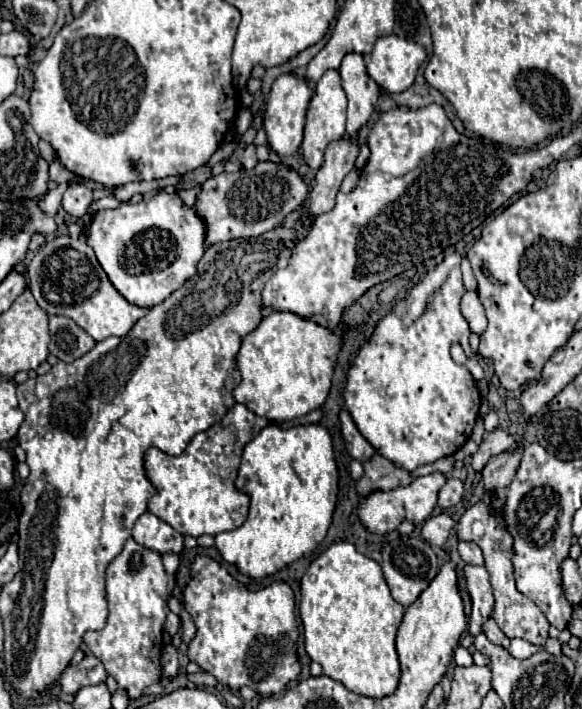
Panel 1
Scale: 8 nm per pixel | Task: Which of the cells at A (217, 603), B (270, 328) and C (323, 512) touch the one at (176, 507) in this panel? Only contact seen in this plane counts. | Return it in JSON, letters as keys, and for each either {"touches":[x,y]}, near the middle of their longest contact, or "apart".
{"A":"apart","B":{"touches":[253,411]},"C":{"touches":[240,489]}}

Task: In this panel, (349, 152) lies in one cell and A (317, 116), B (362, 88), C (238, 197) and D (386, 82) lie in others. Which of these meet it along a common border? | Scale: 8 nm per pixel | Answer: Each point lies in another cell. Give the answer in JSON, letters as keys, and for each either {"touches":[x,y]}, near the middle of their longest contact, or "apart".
{"A":{"touches":[325,150]},"B":{"touches":[349,138]},"C":{"touches":[307,196]},"D":"apart"}

